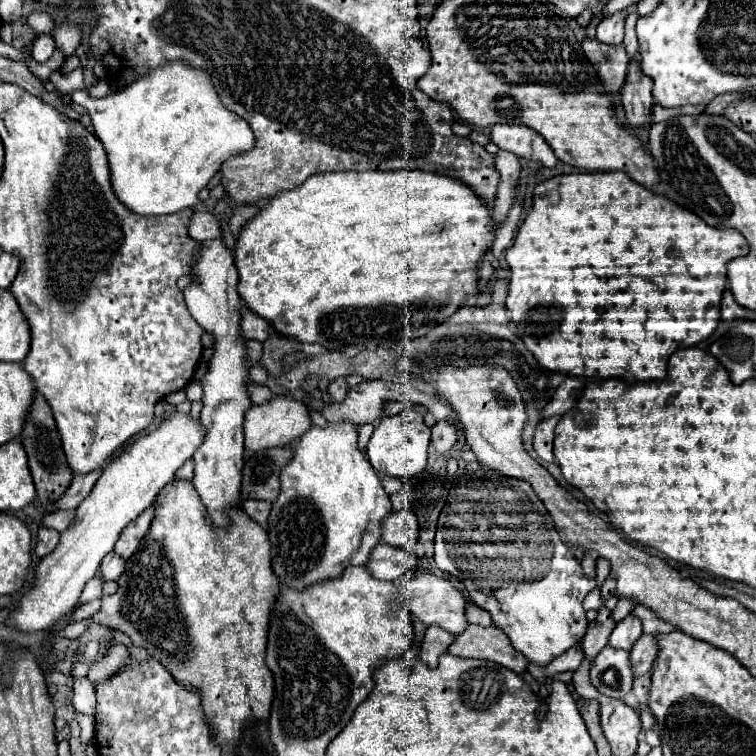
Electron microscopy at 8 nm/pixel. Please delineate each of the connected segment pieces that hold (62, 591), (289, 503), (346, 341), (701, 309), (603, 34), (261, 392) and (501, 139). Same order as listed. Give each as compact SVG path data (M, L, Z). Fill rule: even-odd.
M176 411L150 435L140 437L122 451L114 463L102 471L92 493L80 503L72 525L60 535L58 547L36 565L34 585L20 597L6 625L20 633L44 635L60 629L60 625L64 625L78 607L78 597L84 591L84 585L98 573L100 561L114 549L118 535L132 519L154 503L158 491L170 483L184 461L194 455L202 437L204 431L200 421Z
M338 421L338 423L328 423L326 427L310 427L302 437L298 437L294 443L290 443L290 447L292 447L292 459L280 471L282 489L280 489L278 499L272 505L272 511L270 511L270 519L268 519L268 539L270 539L270 545L272 545L272 567L274 567L274 573L288 587L302 589L302 587L308 587L310 583L318 583L318 581L324 581L324 579L332 579L334 575L340 575L348 565L364 565L366 559L368 559L368 555L370 555L370 549L380 541L380 535L382 535L380 521L392 511L392 501L390 501L388 493L382 489L380 477L374 471L374 467L370 465L366 453L358 447L358 427L354 423Z
M400 169L400 171L364 171L364 173L318 173L308 177L300 187L280 191L270 199L270 203L250 219L236 241L236 267L240 271L238 293L244 305L256 313L258 317L266 319L274 329L290 339L302 343L318 343L330 351L340 351L344 347L378 347L388 341L396 341L408 335L418 333L424 325L432 327L444 323L458 307L464 305L464 297L468 293L478 293L478 261L482 253L492 247L494 241L496 221L486 209L486 205L474 197L474 191L468 191L464 183L456 179L436 175L436 173L422 173L416 169Z
M572 173L572 175L558 175L542 183L536 189L532 211L524 219L516 241L512 247L506 249L506 263L510 265L510 289L506 297L506 307L510 311L512 323L516 325L516 333L524 339L528 351L536 357L536 361L550 369L560 371L574 377L622 377L630 381L638 379L666 379L666 359L678 349L696 346L716 329L720 314L720 299L722 291L726 289L726 263L734 257L746 255L750 249L744 235L736 229L714 229L698 215L678 207L674 201L666 199L664 195L652 193L650 189L638 185L624 173Z
M618 11L610 17L604 17L598 25L598 33L596 33L596 39L600 43L606 43L606 45L622 45L622 39L624 39L624 19L626 19L626 11Z
M250 383L250 393L252 393L252 401L262 405L262 401L270 401L272 399L272 393L268 387L262 387L262 385L254 385Z
M494 125L490 131L492 143L496 143L502 151L510 151L518 157L542 161L544 167L554 167L558 159L542 141L542 135L534 133L534 129L524 125Z

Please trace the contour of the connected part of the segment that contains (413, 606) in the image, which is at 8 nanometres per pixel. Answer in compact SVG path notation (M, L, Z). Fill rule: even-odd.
M420 573L420 575L410 575L406 579L400 579L396 581L396 601L398 607L408 607L408 611L418 617L422 623L426 625L440 625L442 629L454 633L454 635L460 635L468 621L464 619L464 609L466 609L466 601L464 601L464 595L444 577L438 577L434 573Z

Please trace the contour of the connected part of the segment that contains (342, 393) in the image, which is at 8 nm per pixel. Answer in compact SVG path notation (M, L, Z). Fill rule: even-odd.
M344 377L334 379L334 381L330 383L330 387L328 387L328 393L330 393L330 397L332 397L332 403L340 403L340 401L346 397L346 393L348 393L348 383L346 383L346 379L344 379Z

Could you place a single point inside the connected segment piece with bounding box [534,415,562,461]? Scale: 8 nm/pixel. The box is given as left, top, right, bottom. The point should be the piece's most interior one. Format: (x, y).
(544, 436)

